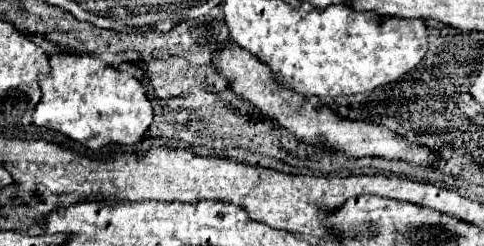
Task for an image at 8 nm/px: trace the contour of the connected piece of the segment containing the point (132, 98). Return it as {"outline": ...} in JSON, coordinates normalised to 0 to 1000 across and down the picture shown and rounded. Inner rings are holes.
{"outline":[[[116,215],[103,232],[103,272],[103,297],[79,321],[87,402],[66,467],[70,508],[124,533],[190,614],[227,573],[277,589],[298,557],[314,500],[314,435],[285,321],[186,224]]]}

